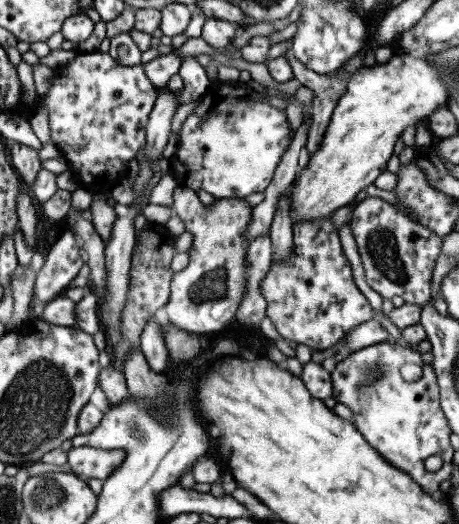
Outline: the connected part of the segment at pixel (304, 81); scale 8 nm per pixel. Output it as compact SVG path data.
M287 49L282 57L286 58L286 62L290 64L293 78L298 80L301 85L312 89L312 104L309 131L304 144L308 154L316 151L322 133L329 123L332 109L338 101L338 97L342 96L344 89L347 88L346 80L336 80L336 76L332 74L321 75L308 70L300 61L292 57L291 49Z

